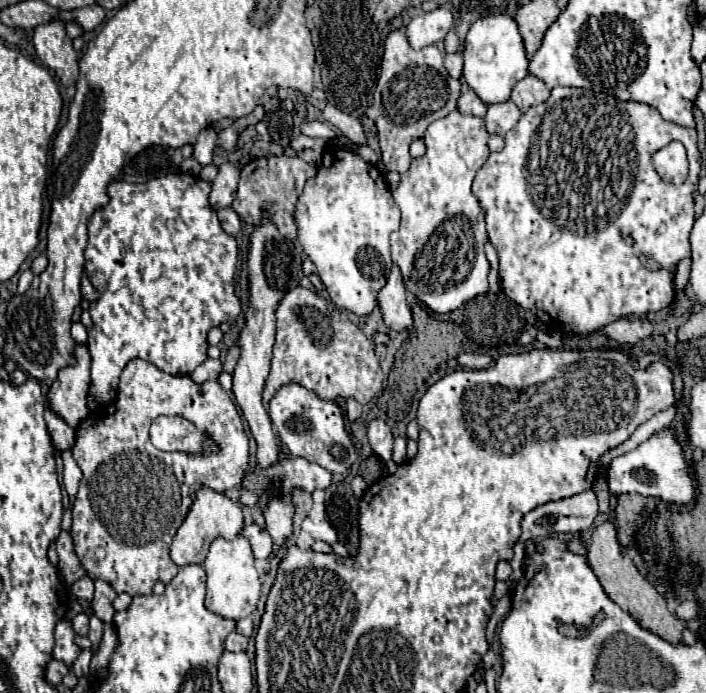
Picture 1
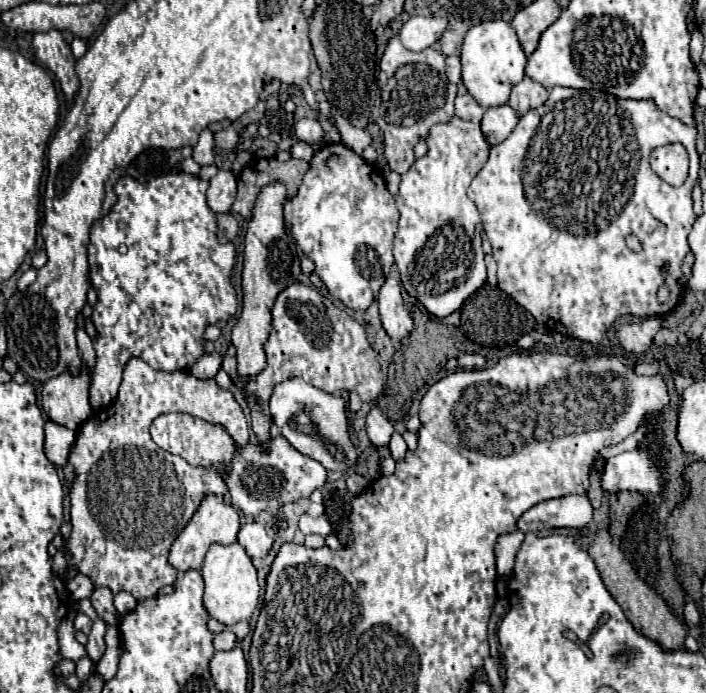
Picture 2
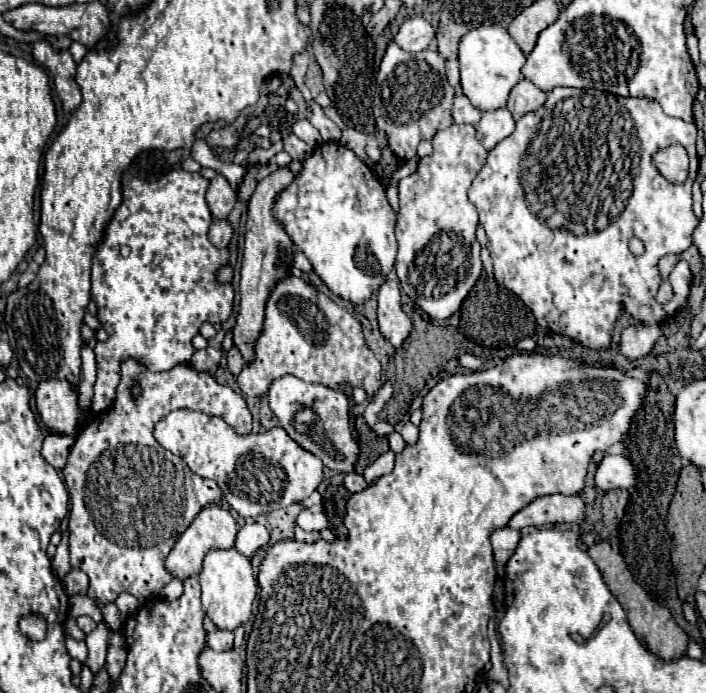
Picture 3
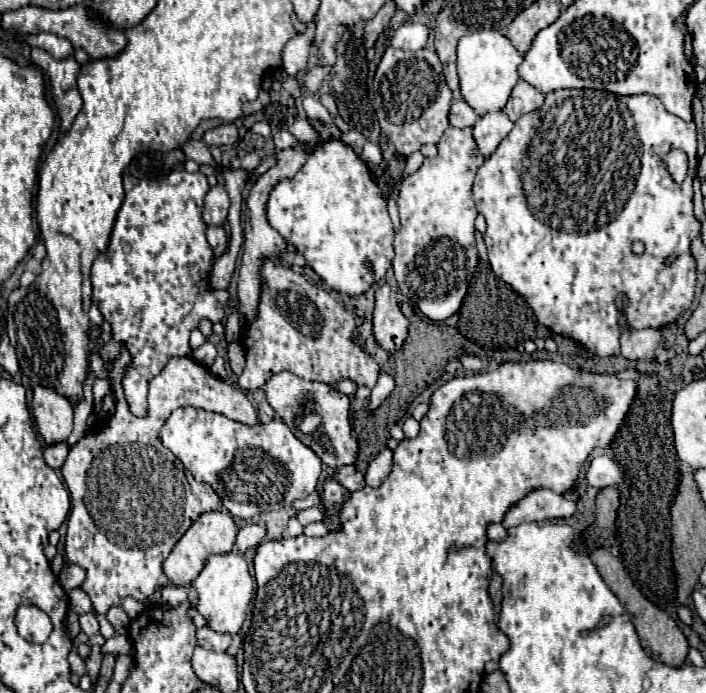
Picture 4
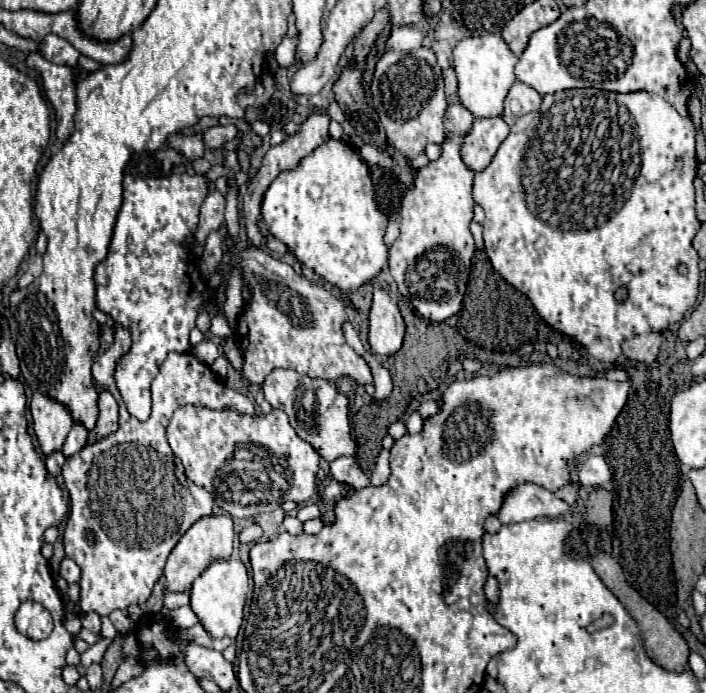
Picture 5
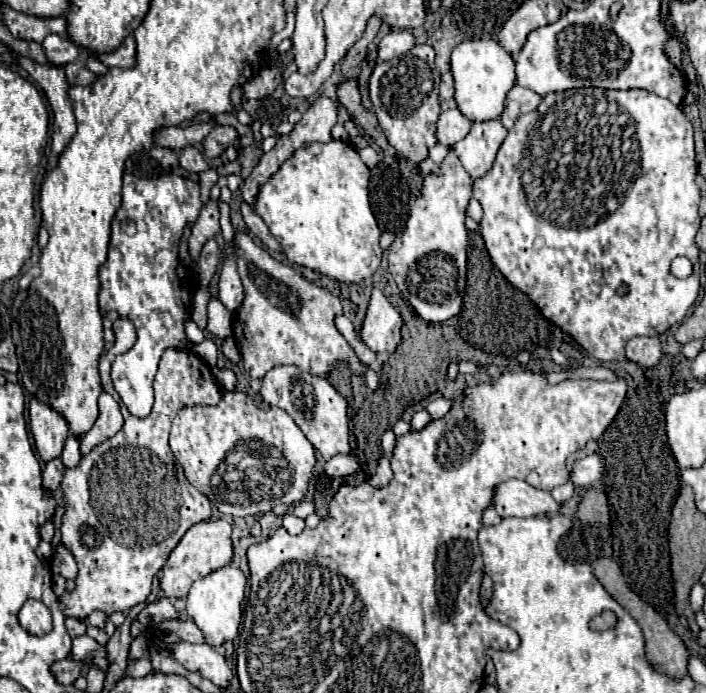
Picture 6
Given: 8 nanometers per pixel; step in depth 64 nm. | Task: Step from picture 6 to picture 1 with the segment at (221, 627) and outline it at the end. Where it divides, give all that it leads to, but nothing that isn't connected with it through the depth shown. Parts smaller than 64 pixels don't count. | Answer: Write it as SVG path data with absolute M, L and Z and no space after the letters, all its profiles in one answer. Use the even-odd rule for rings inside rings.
M238 534L232 540L226 540L218 536L208 550L208 556L204 560L206 576L208 576L208 588L206 588L206 608L232 620L246 618L254 612L258 598L260 598L260 574L254 564L254 554L250 548L250 542L244 534Z

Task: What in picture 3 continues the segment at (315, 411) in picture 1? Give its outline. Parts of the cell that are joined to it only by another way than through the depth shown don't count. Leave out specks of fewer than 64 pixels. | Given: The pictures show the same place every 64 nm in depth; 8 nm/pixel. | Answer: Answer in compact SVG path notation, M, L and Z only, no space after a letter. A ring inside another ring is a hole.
M282 376L280 380L272 382L272 388L268 390L268 402L280 426L298 446L318 456L326 468L346 474L354 470L358 444L350 434L350 405L344 392L324 388L322 384L308 384L296 376Z

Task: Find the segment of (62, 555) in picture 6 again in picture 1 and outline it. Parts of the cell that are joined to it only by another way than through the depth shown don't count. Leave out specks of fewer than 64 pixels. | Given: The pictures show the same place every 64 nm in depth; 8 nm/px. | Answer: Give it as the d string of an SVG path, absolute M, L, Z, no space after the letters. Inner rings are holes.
M84 576L84 578L76 580L76 582L72 584L72 592L74 592L80 600L92 600L92 598L94 598L94 582L92 582L92 578Z

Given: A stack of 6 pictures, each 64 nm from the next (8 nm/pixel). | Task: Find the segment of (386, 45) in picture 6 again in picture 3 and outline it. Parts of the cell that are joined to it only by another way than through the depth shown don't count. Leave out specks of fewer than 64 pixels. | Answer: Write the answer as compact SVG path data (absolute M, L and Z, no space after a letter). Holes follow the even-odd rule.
M412 16L404 20L398 34L394 36L394 42L406 52L420 52L420 50L426 50L428 44L436 38L436 30L438 26L434 26L432 22L420 16Z

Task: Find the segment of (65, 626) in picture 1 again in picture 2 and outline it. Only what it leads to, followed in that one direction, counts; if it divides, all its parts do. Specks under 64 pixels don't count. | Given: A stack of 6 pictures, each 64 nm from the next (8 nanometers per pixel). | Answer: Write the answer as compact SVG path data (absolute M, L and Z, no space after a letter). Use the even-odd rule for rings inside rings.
M62 620L60 628L58 628L58 646L60 646L60 656L66 660L78 660L86 654L86 648L82 644L76 642L74 638L74 628L72 628L72 620Z

